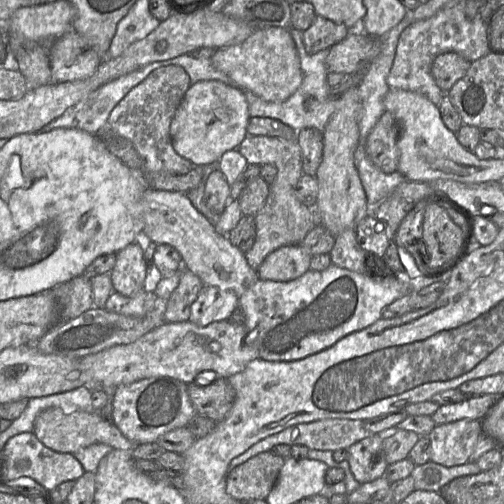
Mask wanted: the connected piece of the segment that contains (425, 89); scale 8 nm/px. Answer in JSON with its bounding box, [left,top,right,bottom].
[387,3,489,105]

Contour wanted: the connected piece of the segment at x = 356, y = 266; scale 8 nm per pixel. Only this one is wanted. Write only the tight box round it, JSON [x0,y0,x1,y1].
[329,229,367,274]

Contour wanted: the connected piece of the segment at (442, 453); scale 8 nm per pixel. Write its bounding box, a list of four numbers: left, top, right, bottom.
[430,419,480,467]

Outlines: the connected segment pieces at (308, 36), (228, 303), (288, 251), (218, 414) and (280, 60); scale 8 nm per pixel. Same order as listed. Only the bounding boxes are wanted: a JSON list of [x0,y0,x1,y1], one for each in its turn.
[[303,16,351,54],[190,285,239,326],[258,244,311,282],[186,379,236,423],[212,27,303,102]]

